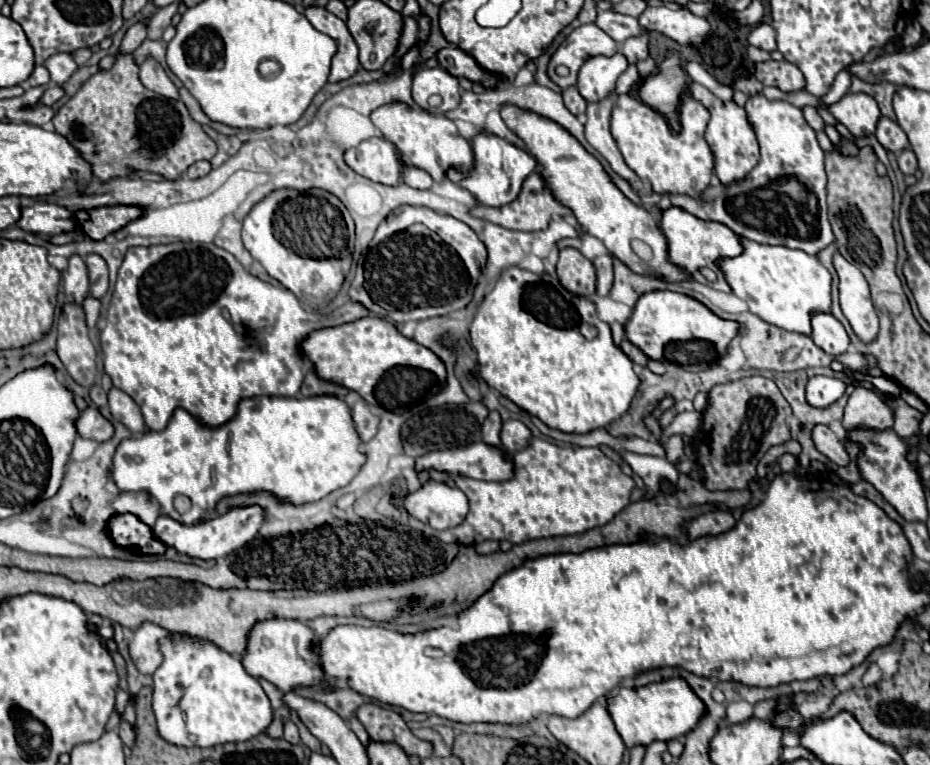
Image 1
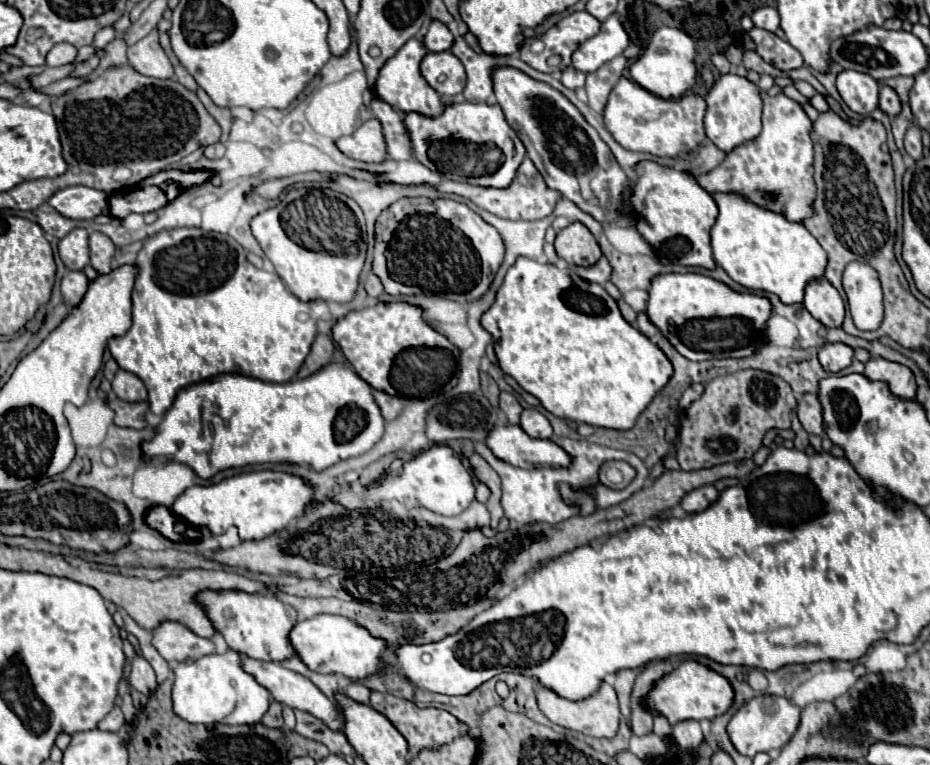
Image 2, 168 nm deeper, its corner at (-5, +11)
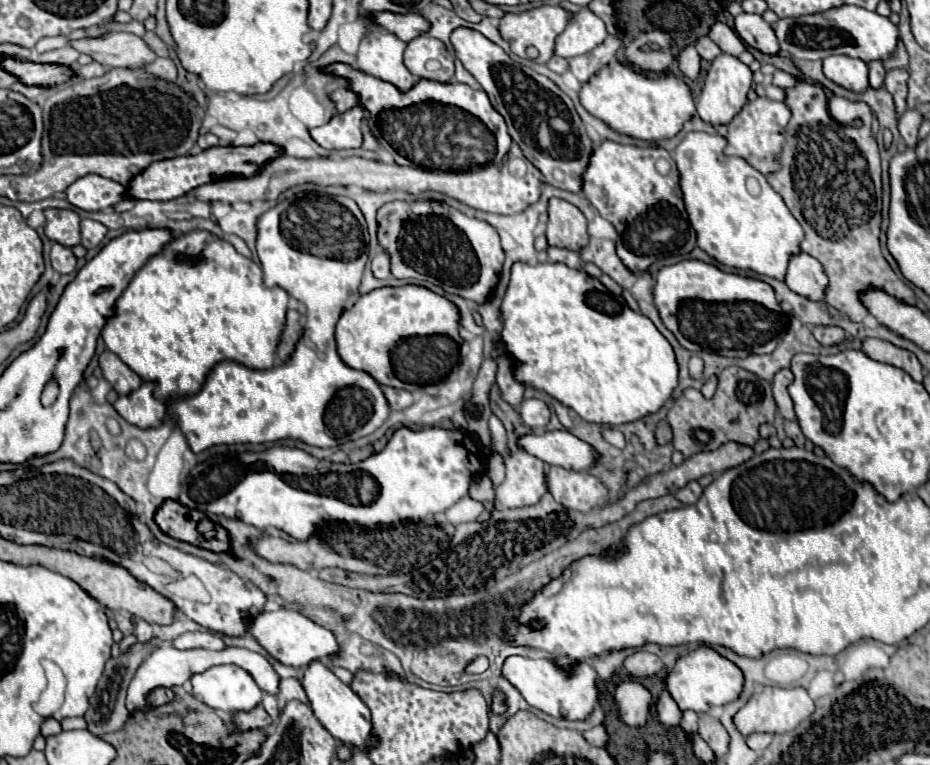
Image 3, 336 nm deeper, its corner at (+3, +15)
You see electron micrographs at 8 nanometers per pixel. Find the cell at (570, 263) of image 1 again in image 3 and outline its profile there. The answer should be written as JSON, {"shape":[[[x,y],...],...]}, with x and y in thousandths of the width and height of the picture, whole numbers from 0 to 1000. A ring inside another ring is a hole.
{"shape":[[[605,260],[590,263],[590,289],[588,289],[588,315],[592,323],[605,323],[614,328],[625,328],[633,318],[631,289],[618,268]]]}

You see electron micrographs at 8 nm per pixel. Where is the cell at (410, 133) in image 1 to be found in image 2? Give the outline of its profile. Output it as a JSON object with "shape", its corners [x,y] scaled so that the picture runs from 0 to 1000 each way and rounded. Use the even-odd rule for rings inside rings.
{"shape":[[[442,51],[438,54],[429,69],[425,69],[425,75],[416,77],[414,85],[408,90],[408,101],[405,101],[405,122],[412,132],[416,132],[418,137],[423,137],[429,148],[440,148],[440,145],[448,145],[455,150],[474,150],[476,145],[476,132],[472,129],[470,119],[463,116],[459,111],[459,106],[455,106],[455,98],[451,95],[451,82],[455,77],[455,72],[459,69],[459,64],[455,61],[455,56],[451,51]]]}

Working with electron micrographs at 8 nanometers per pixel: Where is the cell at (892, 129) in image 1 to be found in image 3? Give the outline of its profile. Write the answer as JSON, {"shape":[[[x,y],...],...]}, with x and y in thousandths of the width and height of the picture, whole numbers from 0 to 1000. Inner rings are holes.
{"shape":[[[937,80],[937,85],[934,85],[934,111],[937,111],[937,116],[947,116],[952,111],[949,106],[952,106],[949,82]]]}

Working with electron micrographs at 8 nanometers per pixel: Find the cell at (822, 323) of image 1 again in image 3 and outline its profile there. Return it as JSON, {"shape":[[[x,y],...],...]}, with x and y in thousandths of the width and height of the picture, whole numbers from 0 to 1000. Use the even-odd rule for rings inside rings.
{"shape":[[[859,331],[859,336],[851,339],[844,370],[851,380],[870,393],[885,393],[891,365],[878,339],[868,331]]]}

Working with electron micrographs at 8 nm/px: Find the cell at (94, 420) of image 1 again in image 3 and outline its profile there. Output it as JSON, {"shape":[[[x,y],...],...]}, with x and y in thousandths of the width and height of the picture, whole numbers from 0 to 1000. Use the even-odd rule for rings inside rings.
{"shape":[[[154,501],[139,516],[130,516],[122,532],[137,553],[154,561],[171,556],[177,545],[177,527],[165,519],[165,501]]]}

